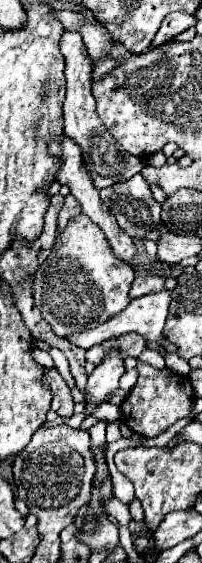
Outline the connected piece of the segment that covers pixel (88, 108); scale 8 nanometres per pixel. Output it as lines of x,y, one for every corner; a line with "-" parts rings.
65,31
61,37
61,53
65,57
65,79
67,79
67,97
63,103
65,135
69,135
81,147
85,165
87,165
97,189
111,187
115,183
131,179
135,173
139,173
143,169
143,161
133,157
131,153
123,151
121,145
109,135
109,131
103,127
103,123
99,121
99,117
95,113
95,99
91,95
91,59
81,41
81,33

